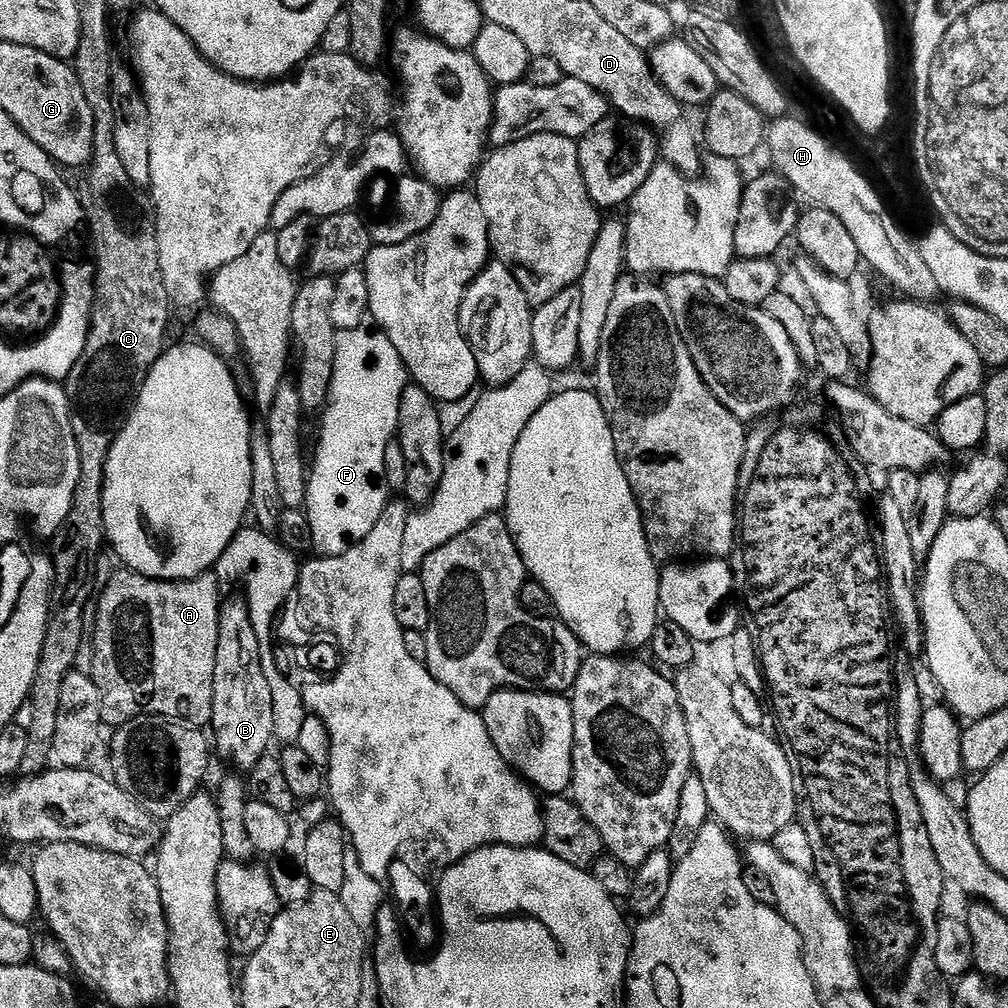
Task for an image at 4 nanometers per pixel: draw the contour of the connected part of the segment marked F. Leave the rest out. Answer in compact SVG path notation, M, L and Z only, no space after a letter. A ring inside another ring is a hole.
M365 326L363 328L355 328L349 332L340 332L339 335L337 335L332 385L328 391L328 403L322 412L322 415L324 415L324 425L320 428L320 449L316 452L316 461L313 459L310 464L308 499L306 501L306 513L310 526L313 528L312 547L321 557L337 556L346 550L350 550L358 542L362 542L362 538L366 538L366 534L370 534L370 530L374 530L374 522L378 522L382 510L388 505L390 491L384 480L385 451L386 446L390 445L392 439L397 435L400 399L409 383L410 377L408 370L398 354L398 350L394 350L394 342L390 342L390 338L385 332L381 332L380 329L375 326Z

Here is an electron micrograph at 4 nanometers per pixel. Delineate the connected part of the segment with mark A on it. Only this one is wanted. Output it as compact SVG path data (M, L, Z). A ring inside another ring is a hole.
M119 570L111 573L110 579L107 584L103 585L102 591L104 592L100 596L100 609L95 609L94 620L96 616L96 653L92 656L92 668L90 667L90 675L94 683L98 686L98 694L102 694L102 718L105 725L119 726L130 722L134 718L139 716L167 716L169 720L179 720L181 722L187 722L193 726L208 726L212 723L212 711L214 710L214 666L216 665L216 659L218 658L218 630L220 629L220 610L222 607L222 599L220 600L220 584L212 577L212 574L205 574L202 576L195 576L193 580L152 580L148 576L143 576L137 572L131 570Z

